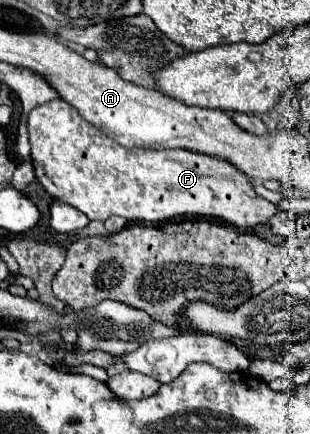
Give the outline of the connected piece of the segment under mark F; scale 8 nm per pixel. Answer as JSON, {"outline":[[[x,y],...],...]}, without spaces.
{"outline":[[[51,100],[33,108],[27,128],[37,180],[53,198],[81,210],[89,220],[107,220],[113,214],[139,222],[163,222],[173,216],[209,216],[221,218],[239,230],[251,230],[275,214],[275,204],[259,198],[249,178],[237,172],[229,162],[187,150],[151,152],[143,148],[125,148],[81,118],[79,112],[63,100]]]}

